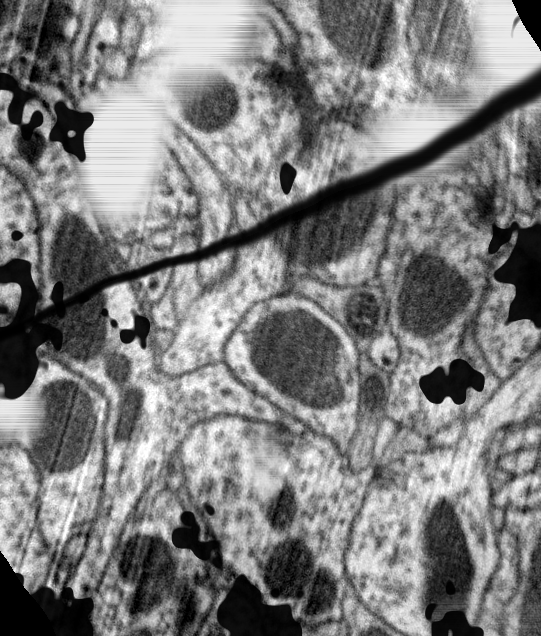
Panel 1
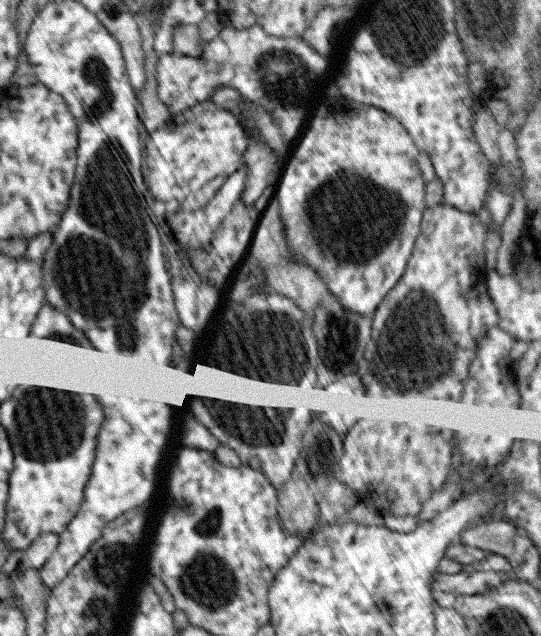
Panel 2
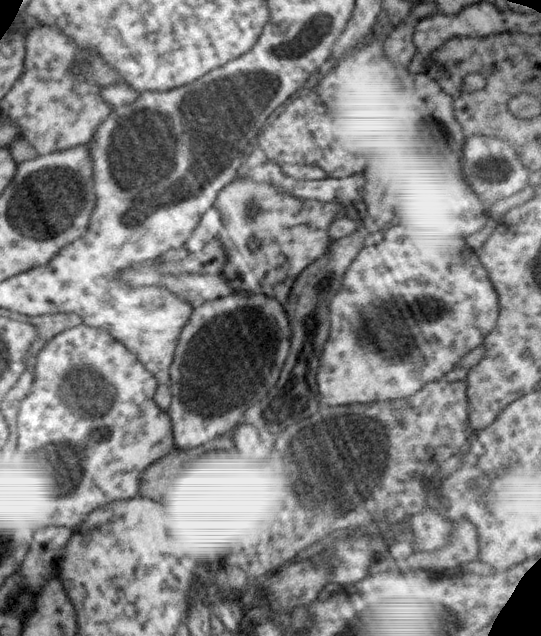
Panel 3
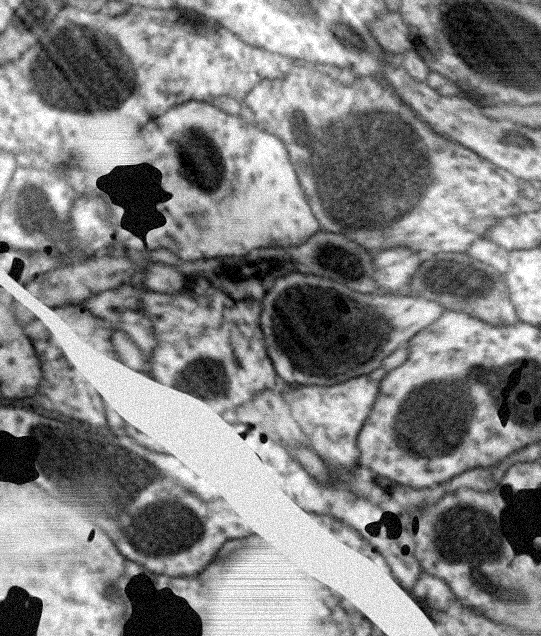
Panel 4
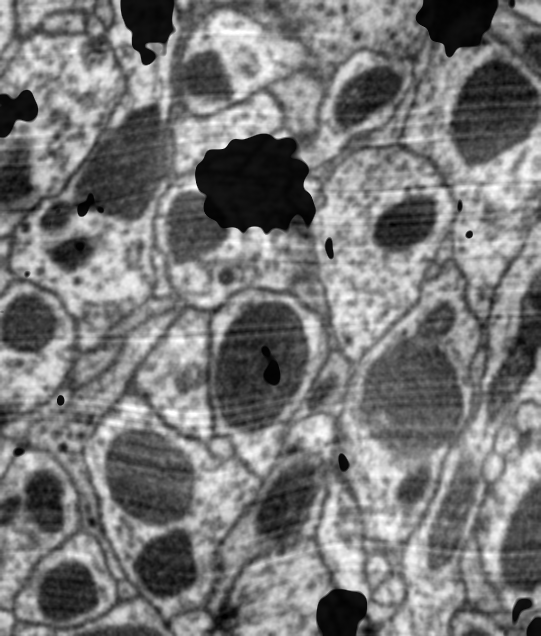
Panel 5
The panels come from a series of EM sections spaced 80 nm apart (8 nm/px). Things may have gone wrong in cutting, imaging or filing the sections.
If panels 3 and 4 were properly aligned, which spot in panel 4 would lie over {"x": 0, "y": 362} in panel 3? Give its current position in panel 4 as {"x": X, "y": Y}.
{"x": 451, "y": 509}

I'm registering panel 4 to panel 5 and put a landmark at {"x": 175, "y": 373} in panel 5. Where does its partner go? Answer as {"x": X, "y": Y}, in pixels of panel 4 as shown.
{"x": 324, "y": 413}

